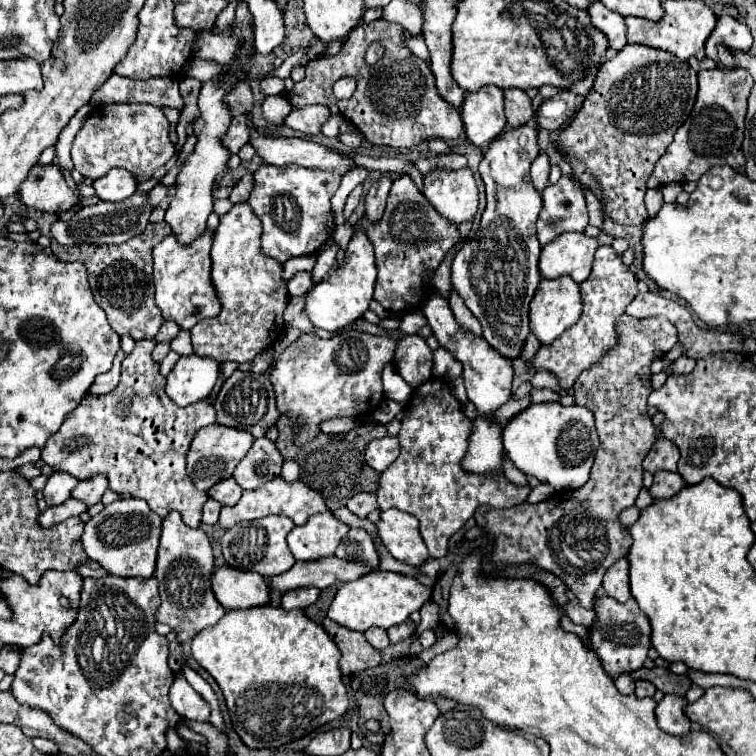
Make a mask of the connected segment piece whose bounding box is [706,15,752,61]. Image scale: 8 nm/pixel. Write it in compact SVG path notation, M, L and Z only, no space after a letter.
M722 15L722 17L718 17L716 29L712 31L712 35L706 41L706 55L714 61L718 61L718 55L716 55L716 45L718 43L722 43L730 49L748 51L750 45L752 45L752 33L744 23L736 21L730 15Z

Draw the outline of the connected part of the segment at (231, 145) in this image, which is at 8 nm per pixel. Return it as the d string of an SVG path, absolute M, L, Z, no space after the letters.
M238 115L232 119L232 125L226 133L226 147L230 149L230 153L238 153L242 145L246 145L250 141L250 127L248 127L248 117L246 115Z

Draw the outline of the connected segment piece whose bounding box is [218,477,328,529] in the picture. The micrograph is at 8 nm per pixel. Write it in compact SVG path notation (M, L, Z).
M276 477L272 481L266 481L260 489L244 491L242 499L234 507L222 507L218 523L222 529L230 529L232 525L242 523L242 521L254 521L254 519L260 519L266 515L286 515L296 525L302 525L302 523L306 523L308 517L312 517L316 513L324 513L324 511L328 511L324 499L316 491L312 491L308 485L304 485L302 481L286 483L282 477Z

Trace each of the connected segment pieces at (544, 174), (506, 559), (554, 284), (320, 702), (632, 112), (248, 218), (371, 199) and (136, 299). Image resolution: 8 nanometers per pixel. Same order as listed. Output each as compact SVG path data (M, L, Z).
M540 153L538 159L532 163L532 171L530 171L530 177L532 177L532 183L536 187L536 191L544 191L546 185L548 185L548 175L550 175L550 161L548 161L548 155L546 153Z
M622 315L618 319L618 337L620 343L606 353L594 369L588 369L578 377L574 383L574 397L576 405L588 407L594 417L596 417L596 429L600 437L600 447L596 451L596 459L592 465L590 481L586 485L572 489L572 491L558 491L546 501L538 505L516 505L510 509L494 509L488 505L482 505L476 509L474 519L480 527L488 531L490 537L494 537L496 547L494 547L494 563L498 565L508 565L508 563L534 563L556 577L560 577L568 589L580 599L580 605L584 609L594 609L596 601L596 591L602 585L604 573L628 553L630 547L630 535L626 529L620 525L618 515L624 507L634 505L638 491L642 489L642 459L650 451L654 439L656 439L656 429L652 425L652 419L646 413L646 399L652 391L650 387L650 361L654 359L654 351L670 351L676 345L676 329L666 317L650 317L650 319L634 319L630 315Z
M568 277L554 281L542 279L530 303L530 331L538 337L542 345L550 345L554 339L558 339L568 327L572 327L578 321L580 311L582 311L582 301L580 301L578 283L570 281Z
M262 605L242 611L226 611L226 615L214 627L200 631L192 639L192 657L220 685L234 731L250 749L280 747L300 739L316 731L320 725L340 717L348 707L346 687L338 669L340 651L322 625L316 625L302 609L286 611L282 607Z
M626 45L614 57L610 57L598 71L596 83L588 93L582 109L574 115L570 125L560 131L558 147L564 155L578 159L586 165L588 173L596 179L602 193L602 211L614 223L620 225L640 225L648 213L644 205L646 181L662 157L666 147L672 143L676 129L688 119L692 105L696 101L698 79L696 71L688 65L688 61L680 61L678 57L646 47L646 45Z
M236 203L222 215L212 245L212 283L220 295L222 313L216 319L201 320L190 329L192 347L198 355L212 357L218 363L246 363L268 349L282 331L288 291L280 279L282 265L260 251L260 235L262 223L248 203Z
M382 175L378 181L374 181L374 185L370 187L370 191L366 195L366 217L372 223L378 223L382 219L390 185L392 185L392 181L386 175Z
M148 223L144 233L122 243L122 245L74 245L64 247L58 241L50 241L54 257L60 261L80 261L88 269L88 281L98 305L106 311L110 327L120 335L138 339L154 339L164 317L154 305L154 283L152 283L152 247L158 245L170 233L170 225Z

